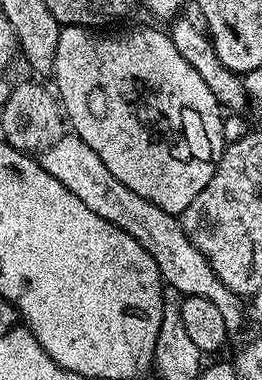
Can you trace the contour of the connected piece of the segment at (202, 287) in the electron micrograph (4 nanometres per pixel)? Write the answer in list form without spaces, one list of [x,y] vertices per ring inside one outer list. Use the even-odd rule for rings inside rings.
[[[73,132],[66,133],[58,142],[40,151],[39,161],[41,167],[51,176],[55,176],[55,180],[59,180],[59,184],[63,184],[63,188],[67,188],[72,197],[83,200],[83,204],[91,208],[95,216],[103,216],[103,220],[120,230],[126,230],[132,238],[139,240],[139,244],[143,244],[143,248],[147,248],[147,252],[151,252],[156,260],[166,287],[172,288],[181,296],[207,296],[207,300],[211,300],[211,304],[215,304],[219,312],[223,312],[225,323],[230,328],[237,328],[241,322],[241,312],[243,316],[242,299],[217,279],[203,252],[199,252],[199,248],[191,244],[180,221],[174,215],[121,184],[95,154],[94,149]]]

